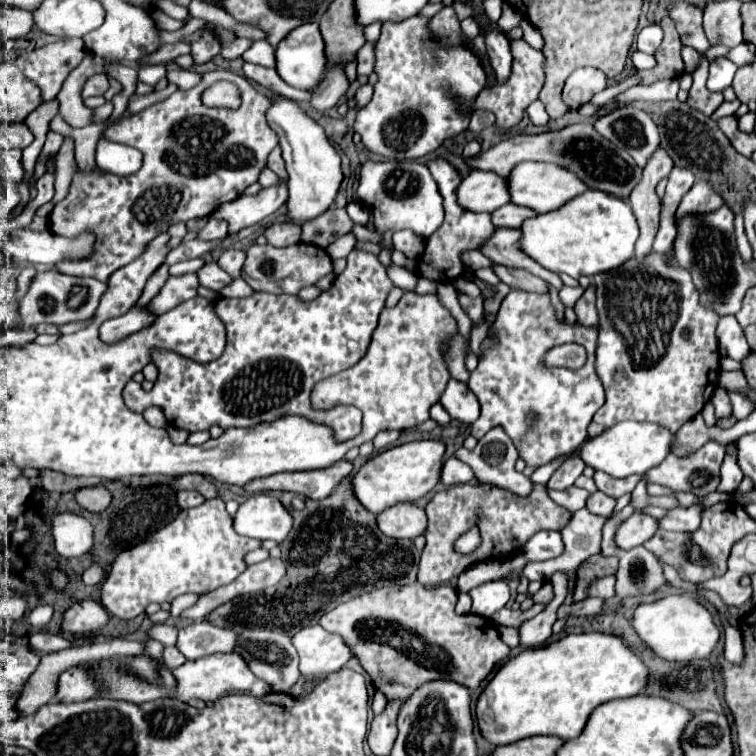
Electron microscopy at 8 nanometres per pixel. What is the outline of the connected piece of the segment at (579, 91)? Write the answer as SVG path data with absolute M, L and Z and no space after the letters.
M581 67L571 73L563 89L563 101L569 107L579 107L587 103L595 93L607 87L607 77L595 67Z

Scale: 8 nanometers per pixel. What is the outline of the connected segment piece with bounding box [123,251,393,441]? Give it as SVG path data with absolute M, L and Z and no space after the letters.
M351 251L345 271L337 275L333 285L313 301L301 301L297 295L287 297L271 293L253 293L243 299L219 297L213 307L227 329L227 347L223 355L211 363L195 363L175 351L153 349L151 361L159 367L159 377L151 391L144 391L141 384L134 380L129 381L123 389L125 405L135 413L141 413L149 405L157 405L163 409L167 421L173 427L185 429L189 433L209 429L211 425L219 425L223 429L253 427L263 421L275 421L283 415L303 415L315 419L317 423L329 425L339 441L351 439L361 431L361 411L349 405L315 409L311 405L311 391L319 381L353 367L365 357L371 343L371 333L377 327L377 317L385 307L391 287L393 283L375 255Z

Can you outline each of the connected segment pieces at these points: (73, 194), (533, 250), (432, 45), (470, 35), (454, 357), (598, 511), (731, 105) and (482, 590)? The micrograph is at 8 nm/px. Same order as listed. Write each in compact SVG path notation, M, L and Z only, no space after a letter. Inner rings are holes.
M215 69L215 71L207 71L207 73L203 75L201 83L195 85L193 89L177 91L177 93L173 93L167 101L163 101L161 105L147 107L145 111L135 113L135 115L129 117L129 119L121 119L119 123L115 123L113 127L109 127L103 137L105 137L107 141L115 141L115 143L123 143L123 145L129 145L129 147L139 149L139 151L143 153L143 167L141 167L137 173L127 175L127 177L119 177L119 175L111 175L111 173L101 175L99 171L95 171L95 173L91 173L91 175L83 175L83 173L75 173L75 175L73 175L73 181L71 181L71 187L69 187L69 195L67 195L63 201L59 201L59 203L55 205L55 209L51 211L51 215L49 215L51 231L57 233L57 235L63 235L63 237L69 237L69 239L73 239L73 237L77 237L77 235L81 235L81 233L91 233L91 235L95 235L95 245L93 245L93 253L91 253L89 257L85 257L85 259L67 259L69 263L59 263L59 265L57 265L57 271L59 271L59 273L65 273L65 275L95 277L95 279L99 279L99 281L107 281L113 271L117 271L117 269L121 269L123 265L135 261L135 257L139 257L139 255L147 249L147 245L149 245L159 233L165 233L167 227L171 227L173 223L177 223L177 221L189 221L189 219L197 219L197 217L205 217L205 215L209 217L209 215L217 209L219 203L233 201L235 197L241 197L243 191L245 191L249 185L253 185L253 183L259 181L261 171L267 167L267 155L273 151L273 147L277 147L277 135L267 127L267 121L265 121L265 113L263 113L263 111L265 111L267 107L269 107L267 95L265 95L261 89L253 87L245 77L241 77L241 75L233 73L233 71L227 71L227 69ZM217 81L231 81L233 85L237 85L237 89L241 91L241 99L243 99L243 103L241 103L239 109L207 107L207 105L203 105L203 101L201 101L203 91L209 89L209 87L211 87L213 83L217 83Z
M585 191L561 209L527 219L521 225L521 231L521 249L529 257L545 269L567 273L573 279L579 279L581 275L593 277L597 273L617 269L633 257L635 241L639 237L639 227L631 207L621 199L599 191Z
M409 17L407 21L387 21L381 29L381 37L375 47L375 71L379 73L379 81L375 83L373 99L359 109L355 119L355 131L361 135L363 145L381 155L383 159L421 159L425 155L435 153L445 139L459 135L467 129L469 117L461 117L455 109L455 103L447 99L447 93L459 93L463 101L471 101L485 87L485 71L479 67L479 59L465 47L457 49L441 49L431 35L427 33L427 17Z
M467 17L467 19L461 21L461 29L463 29L463 33L465 33L467 39L475 39L479 35L479 31L481 31L479 25L475 23L475 19L471 19L471 17Z
M460 334L455 335L455 337L451 337L451 341L449 341L449 349L447 349L447 355L445 355L445 359L447 359L447 366L449 367L449 371L451 371L451 378L459 379L459 381L469 381L469 371L467 371L467 367L465 367L465 355L466 349L468 346L468 340L465 339Z
M597 491L597 493L593 493L593 495L589 497L589 501L587 501L587 509L589 509L591 513L595 513L595 515L609 517L609 515L613 513L613 509L615 509L615 503L617 503L615 497L607 497L605 493Z
M735 99L735 101L723 101L723 103L719 105L719 109L717 109L711 117L713 117L713 119L719 119L719 117L725 117L725 115L733 115L733 113L739 109L739 105L741 105L739 99Z
M503 579L487 581L487 583L471 589L469 595L473 599L471 613L481 615L481 617L491 617L495 611L505 607L505 603L509 601L509 585Z

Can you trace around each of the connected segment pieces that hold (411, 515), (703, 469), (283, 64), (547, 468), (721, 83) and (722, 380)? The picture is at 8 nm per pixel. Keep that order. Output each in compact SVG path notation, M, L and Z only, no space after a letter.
M401 503L377 515L379 529L395 539L415 539L425 533L427 529L427 515L423 509Z
M707 441L691 457L667 457L661 465L647 471L649 483L659 483L675 491L691 491L695 495L707 495L717 491L719 467L725 457L725 445Z
M305 23L297 29L293 29L283 41L277 45L277 73L285 83L289 83L295 89L303 91L315 91L323 79L325 67L327 67L327 55L325 55L325 45L323 37L319 33L317 23Z
M557 457L557 459L549 461L547 465L541 465L541 467L531 475L531 481L533 481L533 483L541 483L541 485L545 485L545 483L549 481L549 477L553 475L553 471L555 471L563 461L565 461L565 457Z
M717 57L713 61L709 61L709 79L707 79L707 89L709 91L723 91L725 87L731 85L735 71L739 67L729 61L727 57Z
M721 371L721 375L719 375L719 387L731 389L731 391L749 393L749 389L745 385L745 379L741 377L741 371Z

